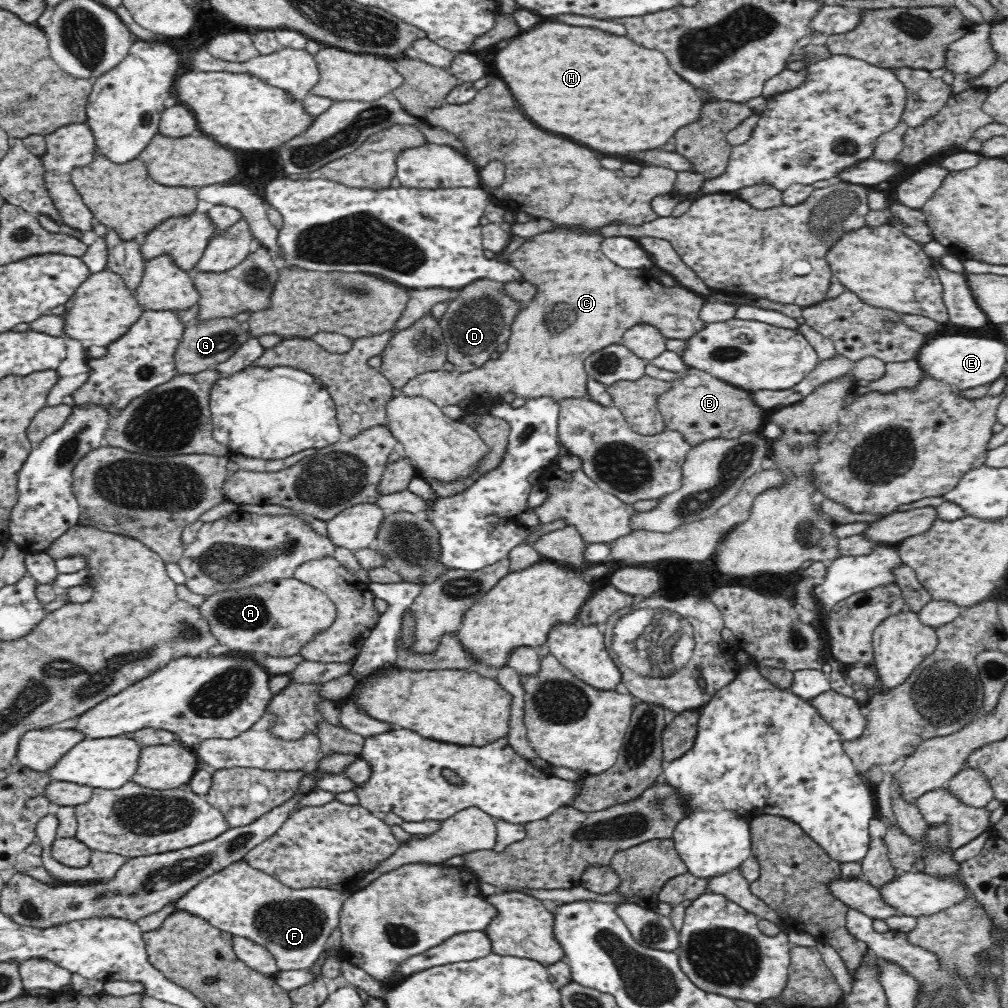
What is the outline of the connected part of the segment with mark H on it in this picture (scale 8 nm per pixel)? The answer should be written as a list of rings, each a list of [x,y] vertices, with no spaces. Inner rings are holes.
[[[556,22],[540,24],[514,38],[494,56],[494,70],[538,126],[606,154],[644,152],[666,144],[678,128],[696,122],[707,101],[694,85],[674,74],[662,52],[636,46],[626,36]]]

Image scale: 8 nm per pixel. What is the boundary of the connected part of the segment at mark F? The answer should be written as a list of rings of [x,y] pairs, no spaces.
[[[245,859],[232,863],[218,873],[200,882],[184,898],[175,903],[175,910],[188,912],[204,918],[219,931],[244,937],[265,946],[282,970],[304,970],[310,968],[324,952],[326,941],[332,930],[339,926],[339,916],[344,902],[349,898],[345,891],[309,887],[294,890],[276,880],[272,875],[252,868]]]

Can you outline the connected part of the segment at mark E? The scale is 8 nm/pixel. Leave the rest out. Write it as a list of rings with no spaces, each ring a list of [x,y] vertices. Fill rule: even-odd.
[[[938,336],[925,344],[916,361],[927,376],[954,385],[958,390],[966,390],[989,386],[998,380],[1004,374],[1006,354],[1007,347],[998,340],[976,336]]]

